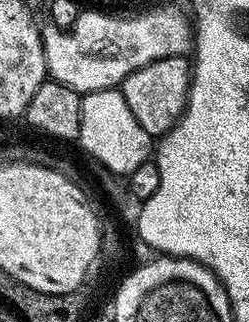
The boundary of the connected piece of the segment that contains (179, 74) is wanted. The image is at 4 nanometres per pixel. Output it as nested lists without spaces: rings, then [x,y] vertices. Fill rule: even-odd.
[[[172,55],[159,61],[151,61],[151,65],[143,65],[143,69],[135,69],[135,73],[131,73],[121,82],[119,90],[139,125],[150,137],[160,137],[169,131],[185,112],[190,82],[190,60],[185,55]]]

